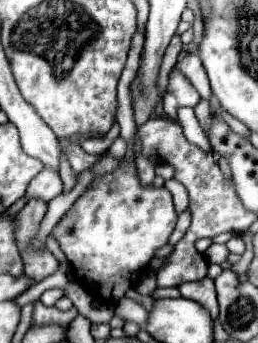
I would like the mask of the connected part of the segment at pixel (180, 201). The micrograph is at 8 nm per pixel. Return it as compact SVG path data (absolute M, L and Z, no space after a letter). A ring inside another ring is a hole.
M170 179L164 183L166 189L172 193L174 197L174 207L176 207L176 213L182 213L186 207L188 207L188 191L182 183L178 183L176 179Z

